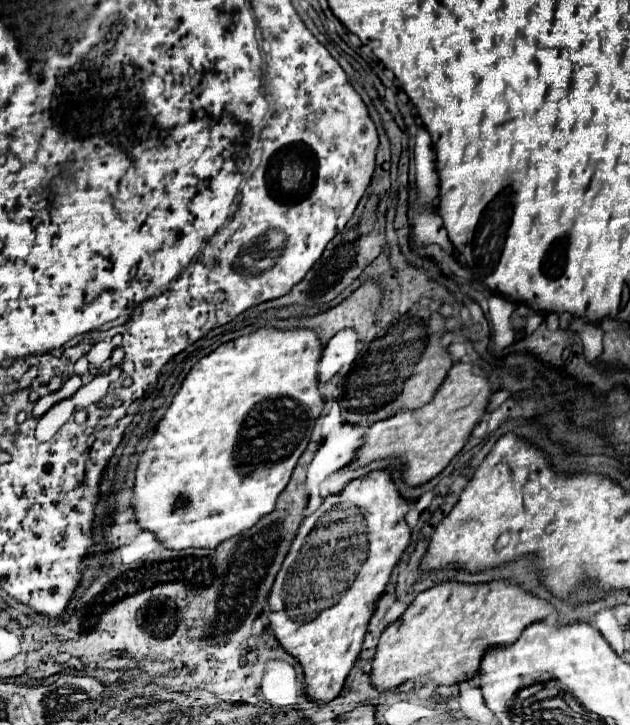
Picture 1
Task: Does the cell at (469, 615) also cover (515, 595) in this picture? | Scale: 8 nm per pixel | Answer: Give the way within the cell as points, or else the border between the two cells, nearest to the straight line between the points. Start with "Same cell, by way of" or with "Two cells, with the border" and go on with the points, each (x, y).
Same cell, by way of (469, 616), (486, 616)

